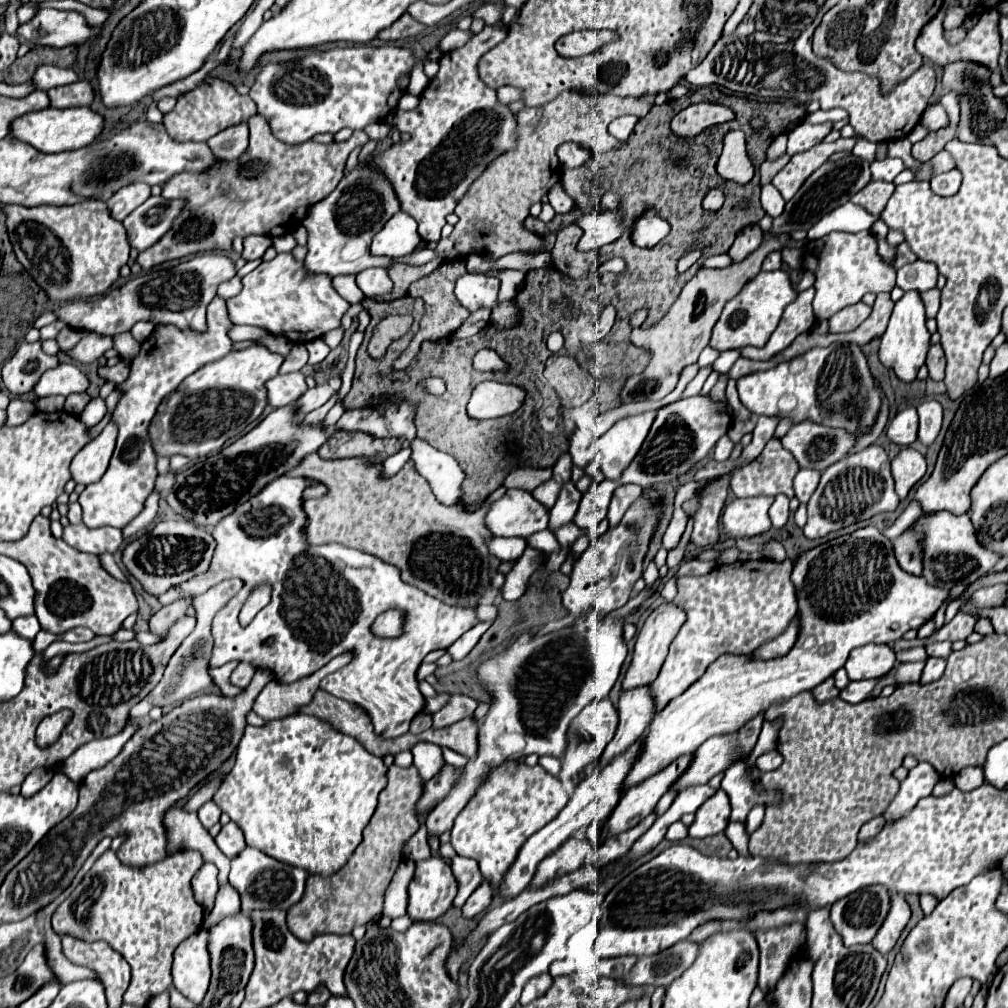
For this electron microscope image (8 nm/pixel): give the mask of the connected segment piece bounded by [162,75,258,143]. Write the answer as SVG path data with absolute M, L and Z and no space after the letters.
M208 75L192 91L178 95L176 107L170 113L164 113L162 125L174 141L208 141L212 135L224 131L226 127L246 123L256 113L256 105L248 95L240 95L230 81Z

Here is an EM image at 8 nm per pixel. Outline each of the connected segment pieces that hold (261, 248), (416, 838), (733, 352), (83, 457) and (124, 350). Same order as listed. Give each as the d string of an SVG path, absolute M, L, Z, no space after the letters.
M248 235L244 239L244 251L242 251L242 257L246 261L252 261L252 259L260 259L264 255L264 251L272 245L272 239L266 237L266 235Z
M426 813L426 815L423 815L419 819L419 830L405 843L404 854L410 860L419 861L427 859L431 856L431 850L427 841L427 829L425 825L428 814L429 813Z
M730 349L730 351L722 351L720 357L714 361L714 371L718 373L728 373L730 367L734 365L734 361L740 357L740 351L738 349Z
M108 423L104 431L96 439L92 439L88 445L84 445L80 453L72 459L70 471L76 483L90 485L106 473L114 445L116 445L116 433L118 433L116 425Z
M130 331L118 333L112 339L114 339L114 349L120 353L123 360L132 360L140 351L140 343L132 337Z

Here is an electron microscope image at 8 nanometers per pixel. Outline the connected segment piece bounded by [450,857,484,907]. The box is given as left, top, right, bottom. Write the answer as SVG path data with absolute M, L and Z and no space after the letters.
M454 857L452 859L452 871L458 881L458 895L454 899L456 907L462 907L464 901L470 897L470 893L482 883L482 873L478 869L478 863L468 857Z

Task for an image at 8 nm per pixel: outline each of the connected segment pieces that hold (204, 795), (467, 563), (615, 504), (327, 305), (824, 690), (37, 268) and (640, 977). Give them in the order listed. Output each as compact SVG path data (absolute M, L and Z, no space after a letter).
M214 775L210 781L202 783L202 785L188 797L188 801L184 803L182 809L198 809L200 805L204 805L206 801L210 801L210 799L214 797L214 793L218 791L220 785L222 785L222 779L220 779L218 775Z
M316 453L306 455L300 465L294 471L294 475L308 475L316 477L324 483L308 485L302 493L304 501L304 511L308 515L308 543L310 545L324 545L324 543L340 543L364 553L370 553L402 571L402 581L422 589L424 593L438 597L440 601L456 607L476 607L478 599L490 589L490 551L488 551L488 541L494 537L490 529L484 523L484 517L492 505L492 501L498 501L502 493L506 493L506 487L496 489L482 505L482 509L476 511L462 511L456 507L446 507L442 505L432 489L430 483L414 471L410 463L406 463L394 477L390 479L380 479L378 477L378 465L368 465L364 459L334 459L326 461L320 459Z
M618 485L618 489L614 491L614 497L610 501L610 509L608 509L608 521L610 527L616 527L622 519L622 515L628 511L628 507L642 495L642 489L638 485Z
M280 253L268 263L260 263L252 273L242 279L242 291L228 299L230 319L236 325L258 325L274 335L284 335L292 343L304 343L324 335L340 325L340 317L348 311L350 303L342 299L332 287L328 275L306 273L292 253Z
M828 677L824 683L820 683L818 687L812 689L812 697L814 697L816 701L830 701L830 699L834 699L834 697L838 697L838 695L840 695L840 691L838 691L838 687L834 685L834 679L832 679L832 677Z
M88 199L66 207L6 207L6 225L18 261L46 291L52 303L70 299L90 299L108 293L120 279L120 269L128 263L130 245L126 229L116 221L106 203Z
M682 939L682 941L674 943L670 949L664 949L656 955L638 959L632 973L622 979L626 979L628 985L634 983L634 985L652 985L652 987L664 985L664 987L668 987L676 977L680 977L694 963L700 947L702 947L702 943Z

